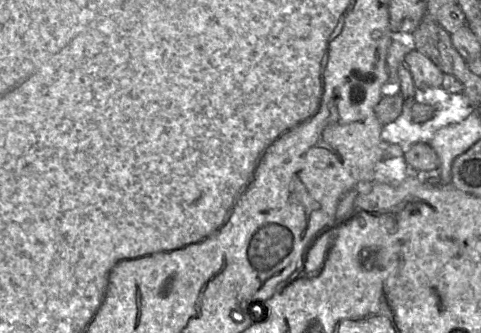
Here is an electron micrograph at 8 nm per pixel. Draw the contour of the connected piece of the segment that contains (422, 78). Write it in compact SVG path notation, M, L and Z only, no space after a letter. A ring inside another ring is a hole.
M413 49L405 56L404 63L411 72L416 88L442 87L444 73L425 54Z

